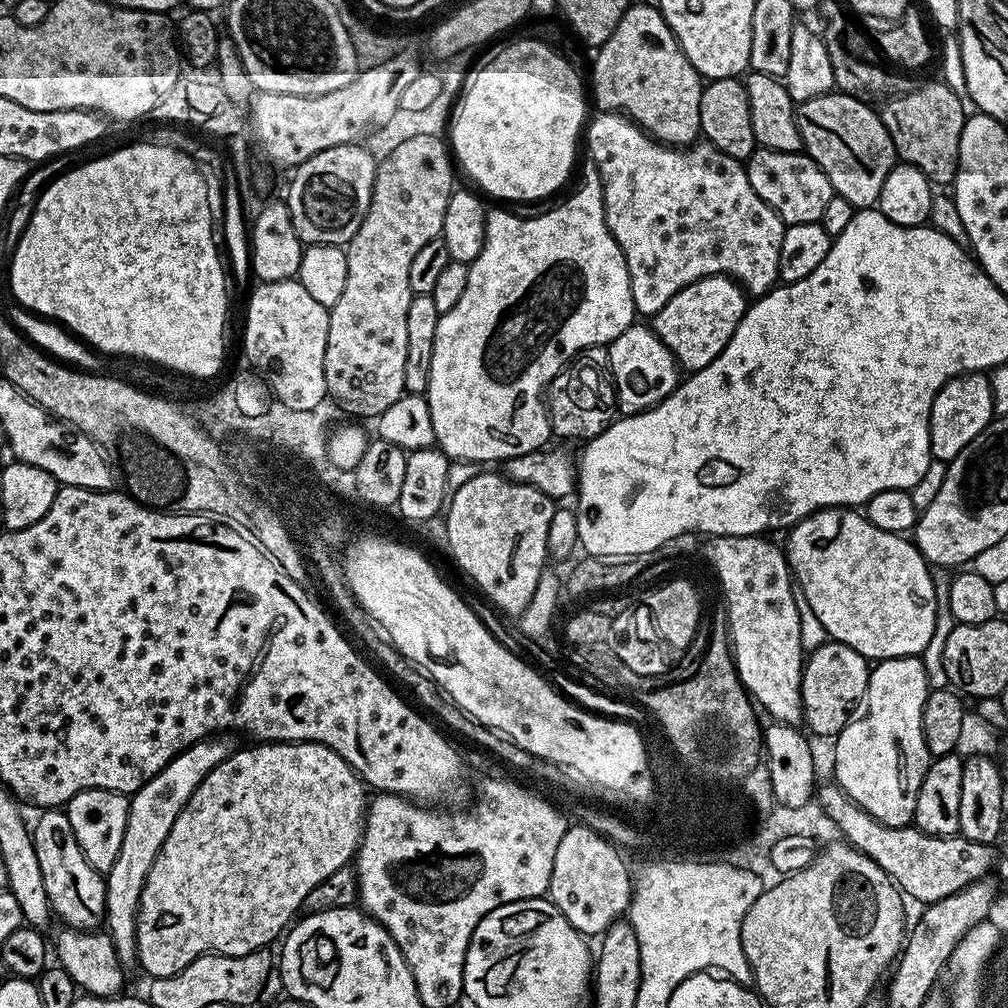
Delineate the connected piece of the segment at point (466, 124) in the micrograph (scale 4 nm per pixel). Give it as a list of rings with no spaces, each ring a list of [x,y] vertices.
[[[535,38],[527,39],[528,40],[516,40],[513,42],[513,44],[508,44],[505,46],[505,48],[498,49],[497,52],[485,62],[485,64],[478,65],[477,68],[465,78],[464,93],[461,94],[460,101],[457,102],[456,109],[454,109],[452,112],[452,140],[450,139],[450,148],[454,153],[455,159],[458,161],[458,164],[458,159],[460,159],[461,166],[464,167],[474,179],[476,179],[477,186],[475,185],[475,187],[477,189],[485,188],[485,190],[488,191],[490,195],[497,196],[497,198],[500,200],[540,200],[543,198],[543,196],[548,196],[551,194],[551,192],[558,191],[559,188],[567,182],[568,175],[570,175],[572,172],[572,163],[574,163],[576,160],[576,139],[578,139],[579,136],[581,139],[582,129],[586,124],[586,115],[584,116],[584,92],[586,96],[586,84],[585,81],[584,84],[582,81],[580,81],[579,74],[576,73],[574,69],[572,69],[573,61],[569,59],[569,57],[561,56],[560,53],[556,51],[556,49],[551,48],[549,44],[545,44],[543,40],[537,40]]]

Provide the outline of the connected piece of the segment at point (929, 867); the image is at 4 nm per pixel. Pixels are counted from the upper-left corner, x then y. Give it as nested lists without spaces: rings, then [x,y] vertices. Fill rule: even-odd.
[[[835,782],[821,783],[818,788],[818,800],[819,796],[821,810],[836,823],[837,830],[844,835],[841,837],[853,848],[878,862],[878,866],[886,870],[886,874],[901,893],[909,901],[917,900],[920,906],[933,904],[942,898],[950,898],[950,894],[958,894],[958,890],[985,879],[996,860],[995,847],[992,844],[974,842],[959,834],[926,834],[915,826],[886,826],[870,814],[866,814],[866,810],[862,810],[862,806],[858,806]]]

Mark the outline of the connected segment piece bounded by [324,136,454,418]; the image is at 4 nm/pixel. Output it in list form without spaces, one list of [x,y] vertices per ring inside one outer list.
[[[418,136],[407,139],[402,146],[376,166],[374,190],[366,218],[358,226],[358,234],[346,245],[346,286],[328,313],[328,345],[326,346],[326,390],[331,399],[348,408],[349,417],[372,416],[378,418],[400,396],[405,395],[406,378],[406,310],[414,293],[410,290],[410,262],[426,242],[437,239],[446,218],[446,202],[450,202],[452,164],[450,148],[440,136]]]

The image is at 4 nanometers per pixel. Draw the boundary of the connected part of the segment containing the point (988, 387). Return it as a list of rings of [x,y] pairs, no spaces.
[[[963,372],[961,376],[950,378],[946,386],[938,390],[930,414],[930,450],[931,459],[936,462],[947,462],[962,454],[978,434],[994,419],[994,394],[992,381],[983,372]]]

